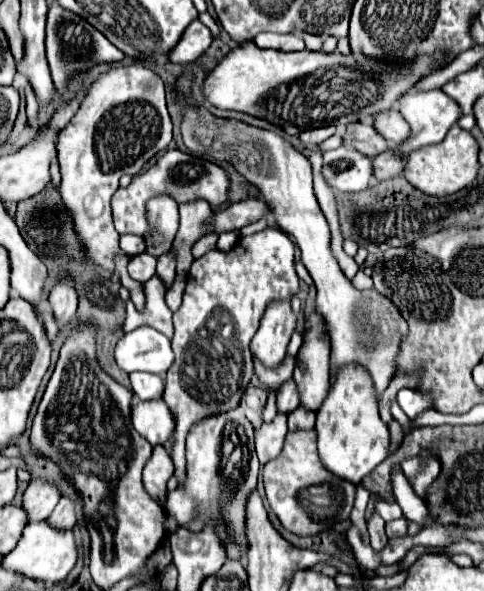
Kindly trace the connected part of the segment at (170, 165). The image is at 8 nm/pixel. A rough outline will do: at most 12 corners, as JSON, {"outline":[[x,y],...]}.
{"outline":[[167,150],[113,194],[115,230],[149,232],[145,202],[227,200],[223,168]]}

